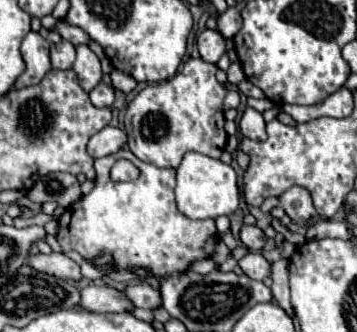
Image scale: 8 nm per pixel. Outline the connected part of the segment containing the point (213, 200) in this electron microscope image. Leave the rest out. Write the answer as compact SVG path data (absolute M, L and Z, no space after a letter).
M187 153L177 169L175 197L179 211L189 219L215 219L219 215L231 215L239 207L237 173L231 165L225 165L219 159L201 153Z

